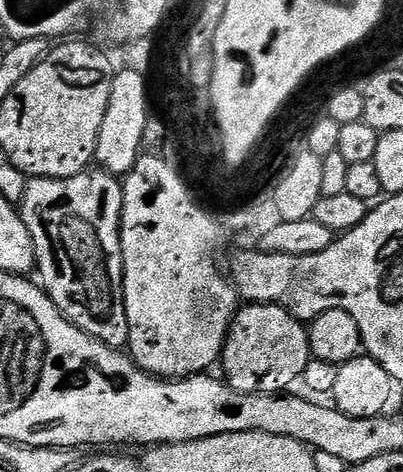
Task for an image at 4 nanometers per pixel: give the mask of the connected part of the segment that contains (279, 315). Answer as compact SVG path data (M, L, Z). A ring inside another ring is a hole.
M244 305L237 310L224 338L223 378L242 393L274 395L289 390L292 382L303 376L307 357L304 347L308 343L305 324L294 318L284 307L271 305Z

